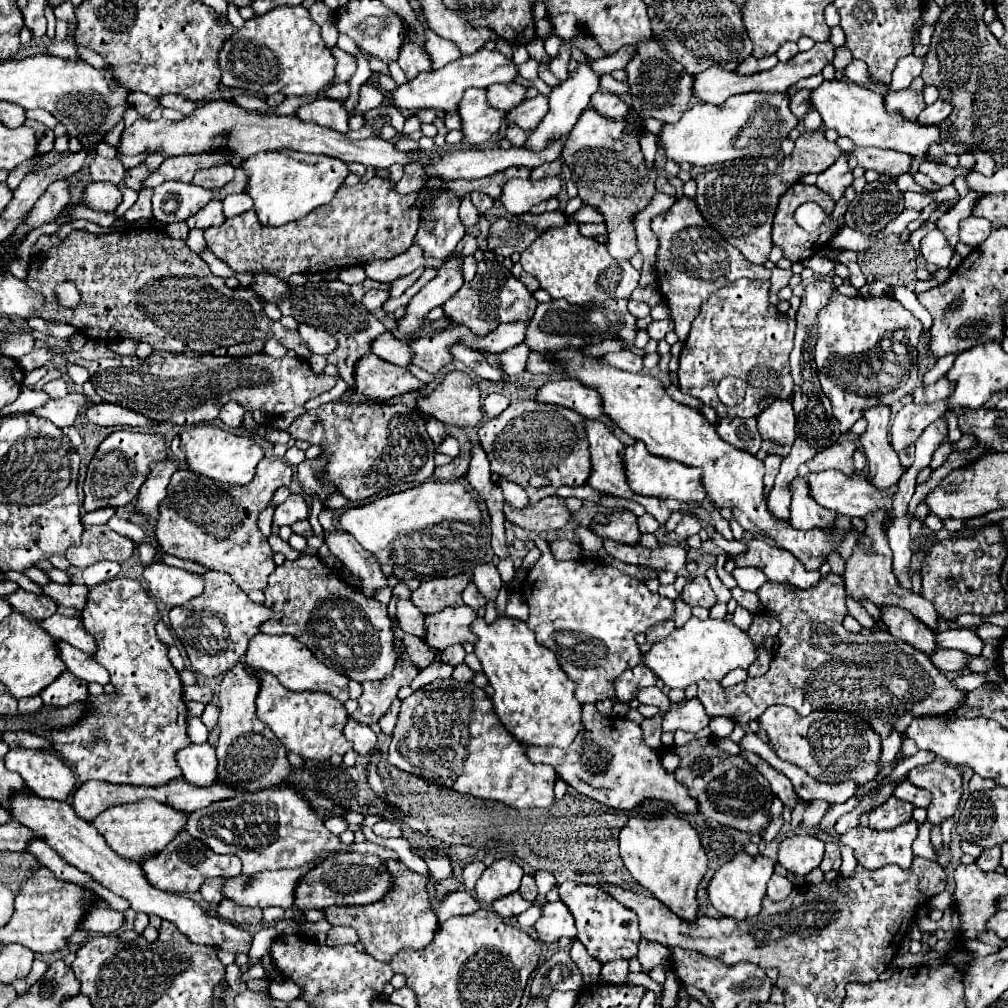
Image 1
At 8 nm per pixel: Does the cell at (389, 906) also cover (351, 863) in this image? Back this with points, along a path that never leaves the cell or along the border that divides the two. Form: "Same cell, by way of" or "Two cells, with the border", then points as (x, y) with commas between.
Two cells, with the border (324, 911), (331, 906), (365, 905), (380, 902), (380, 899), (385, 898), (388, 891), (391, 891), (394, 886), (394, 881), (385, 861)

